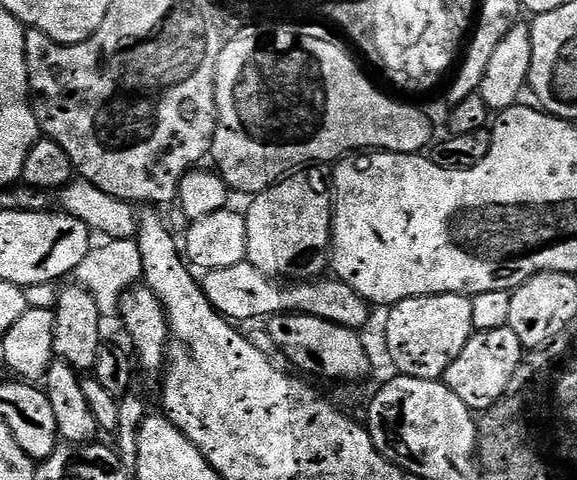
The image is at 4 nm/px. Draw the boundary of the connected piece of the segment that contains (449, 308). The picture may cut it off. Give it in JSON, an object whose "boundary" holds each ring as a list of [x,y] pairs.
{"boundary":[[[441,292],[437,296],[409,298],[394,305],[388,312],[391,313],[386,314],[385,321],[388,346],[393,354],[393,360],[399,367],[400,373],[409,374],[413,378],[422,380],[442,381],[445,370],[449,370],[453,358],[457,358],[457,354],[461,354],[461,350],[465,350],[465,342],[469,342],[471,333],[475,331],[471,297],[459,296],[455,292]]]}

